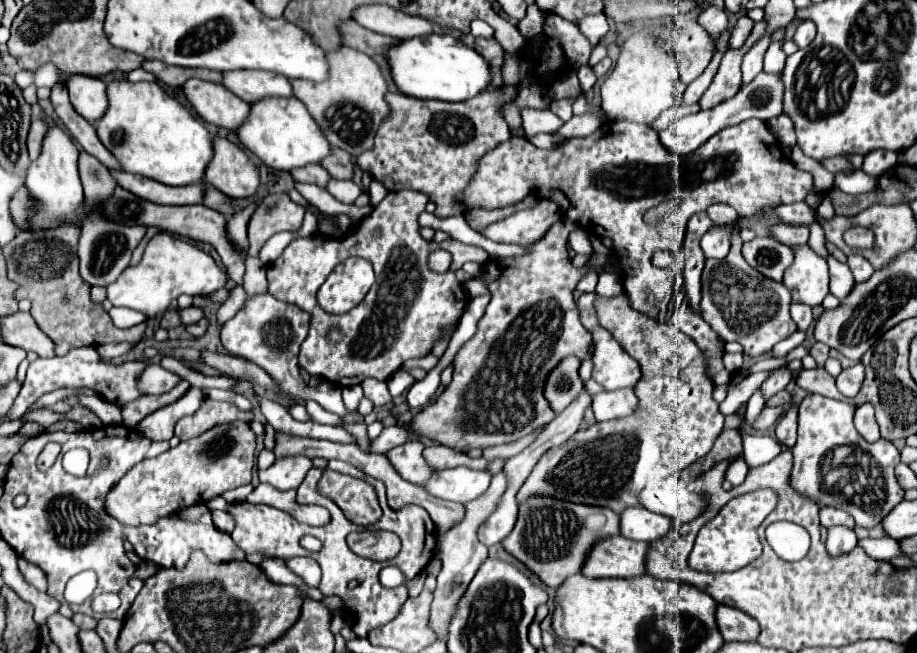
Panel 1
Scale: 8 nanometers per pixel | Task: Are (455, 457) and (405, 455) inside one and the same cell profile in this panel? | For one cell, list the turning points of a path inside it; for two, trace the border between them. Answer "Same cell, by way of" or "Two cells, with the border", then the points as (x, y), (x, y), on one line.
Two cells, with the border (427, 443), (427, 446), (423, 451), (423, 455), (425, 456), (427, 463), (429, 465), (432, 465), (433, 467), (436, 467), (438, 470)

